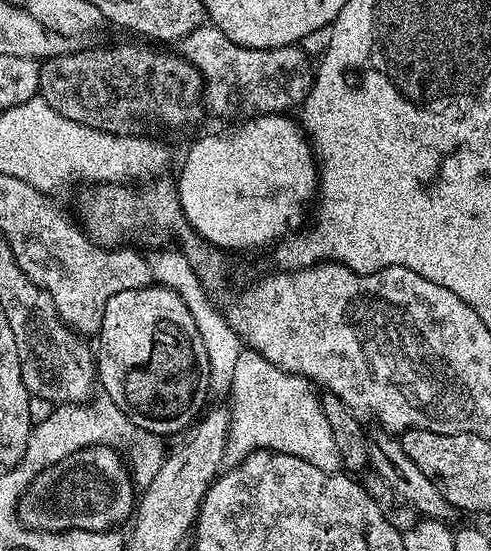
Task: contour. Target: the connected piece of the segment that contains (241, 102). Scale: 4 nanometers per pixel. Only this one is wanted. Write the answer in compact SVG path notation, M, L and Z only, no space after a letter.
M212 24L197 26L188 36L180 41L180 53L200 72L202 77L202 96L204 106L218 118L230 118L226 120L241 120L254 118L257 114L284 114L291 108L297 107L308 96L308 92L314 83L315 71L312 69L312 58L302 51L301 45L281 46L271 50L253 50L247 46L236 44L220 32Z

